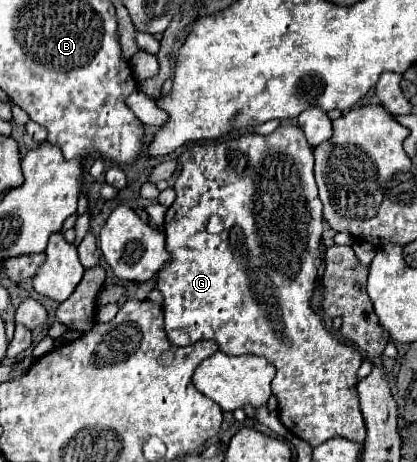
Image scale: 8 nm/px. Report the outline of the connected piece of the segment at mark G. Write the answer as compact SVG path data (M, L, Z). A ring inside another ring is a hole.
M279 126L275 132L271 132L267 136L241 134L231 140L213 140L213 142L195 144L179 156L179 164L181 164L181 172L173 186L177 198L165 214L165 238L167 238L167 252L171 254L171 260L159 270L159 274L155 278L155 288L163 294L161 308L163 308L163 316L165 316L167 340L173 346L191 346L199 340L215 340L219 350L225 354L263 356L277 370L277 374L273 378L273 396L277 398L279 420L291 434L307 440L311 446L317 446L319 442L323 442L323 438L335 438L335 436L343 436L343 438L363 446L367 432L365 432L365 420L363 420L363 414L359 408L359 396L357 396L357 384L359 384L357 372L359 372L363 358L353 346L339 342L325 328L321 316L311 308L311 294L315 288L317 270L321 266L319 244L321 244L321 232L323 232L323 214L321 214L321 200L317 196L317 184L313 178L313 148L309 146L303 130L299 126ZM211 216L221 218L223 232L219 232L219 234L207 232L207 224L209 224Z

